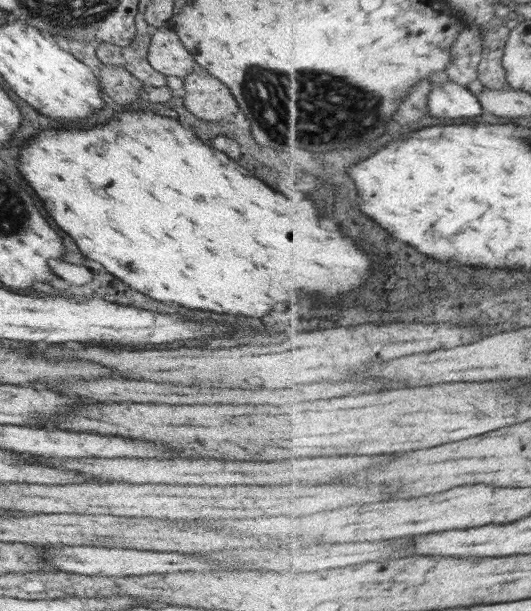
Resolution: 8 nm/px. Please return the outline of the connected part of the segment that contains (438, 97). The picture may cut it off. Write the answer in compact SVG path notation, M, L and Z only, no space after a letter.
M452 79L440 88L434 86L429 106L439 118L475 118L486 112L479 95Z

